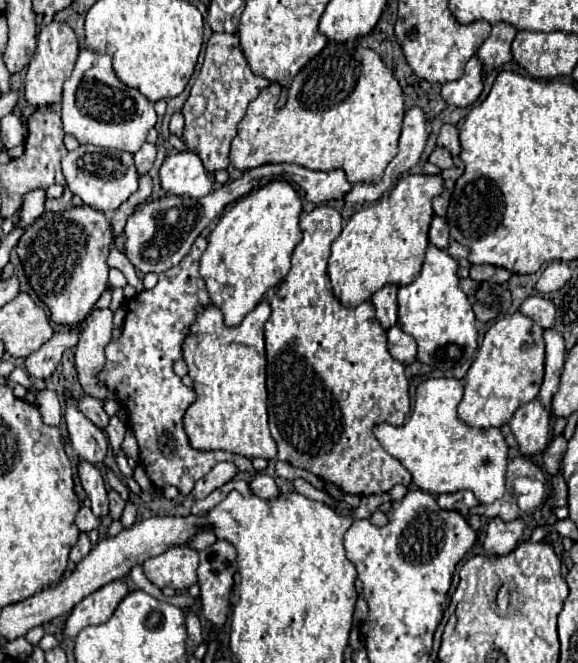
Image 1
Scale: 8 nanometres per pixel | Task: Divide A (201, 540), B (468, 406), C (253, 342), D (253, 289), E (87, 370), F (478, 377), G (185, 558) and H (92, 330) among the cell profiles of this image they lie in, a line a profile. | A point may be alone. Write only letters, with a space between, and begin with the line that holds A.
A
B F
C
D
E H
G

